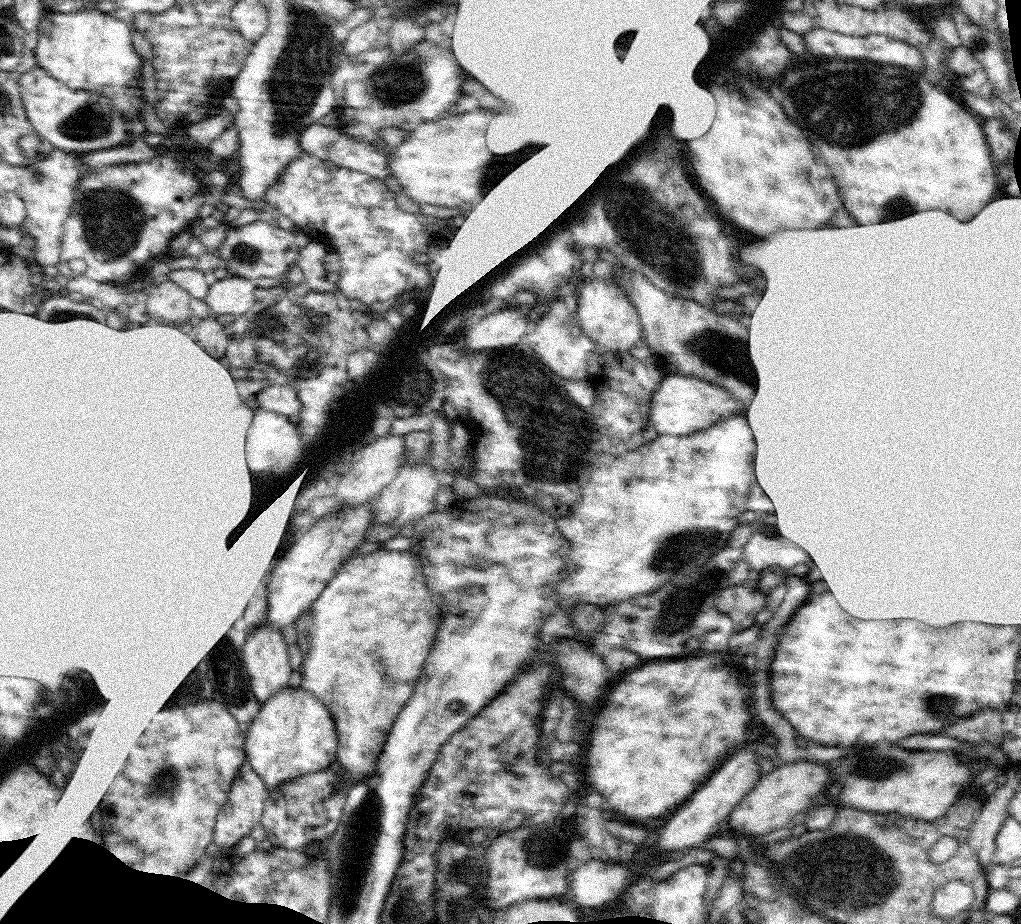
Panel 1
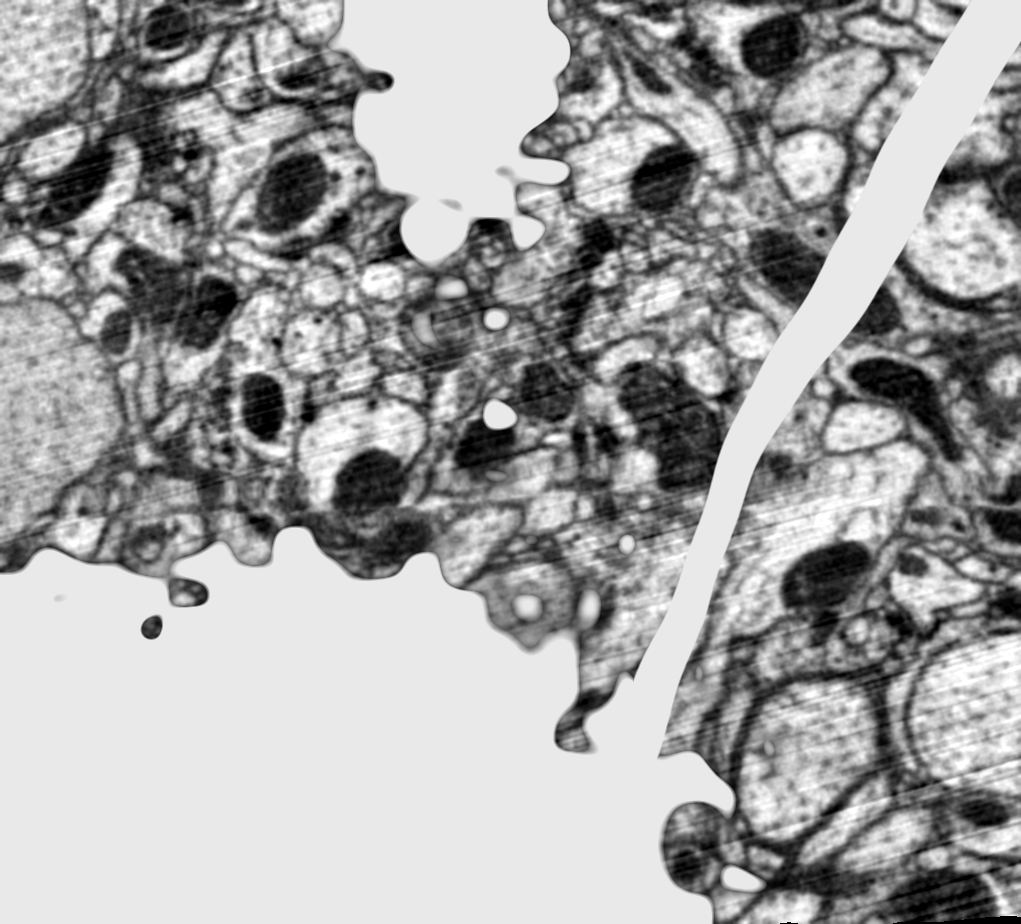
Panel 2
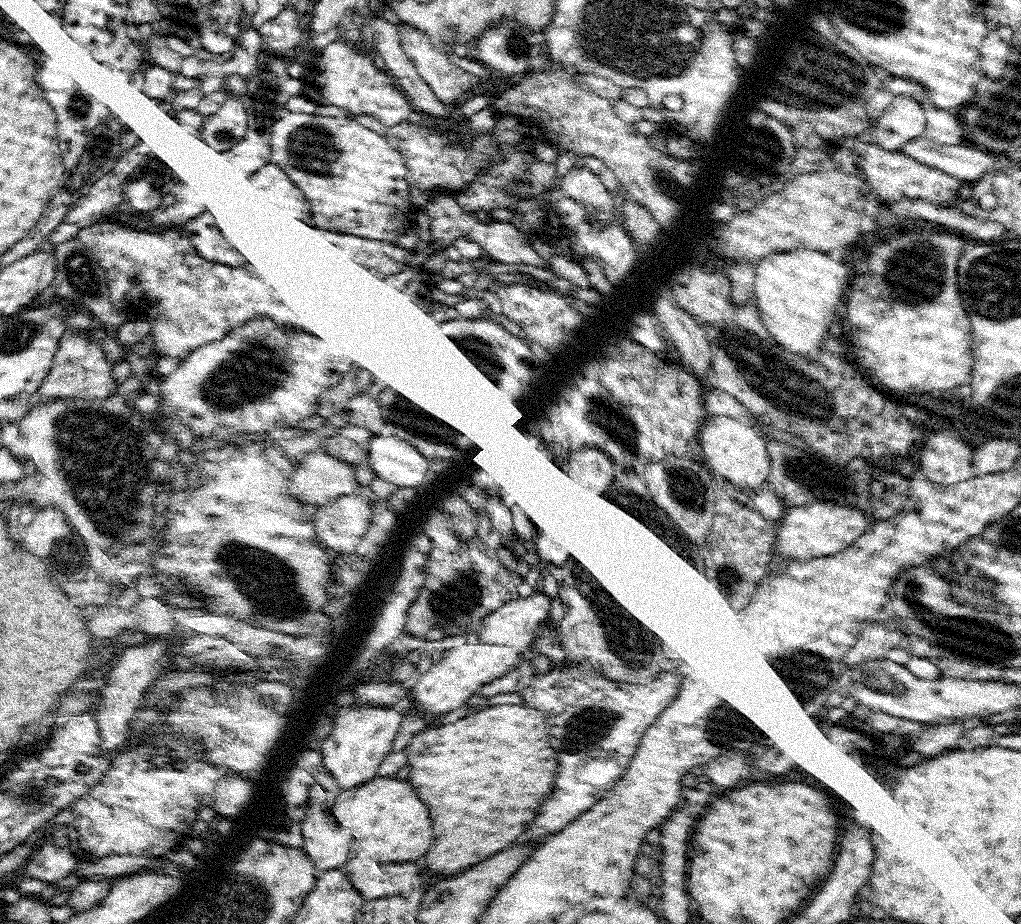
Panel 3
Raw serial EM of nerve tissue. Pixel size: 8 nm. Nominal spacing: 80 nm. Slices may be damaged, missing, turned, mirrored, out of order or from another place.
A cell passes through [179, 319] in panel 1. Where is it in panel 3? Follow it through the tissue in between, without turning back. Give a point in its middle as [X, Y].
[328, 474]

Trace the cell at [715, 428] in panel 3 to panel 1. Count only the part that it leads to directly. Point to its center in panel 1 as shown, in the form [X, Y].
[605, 314]

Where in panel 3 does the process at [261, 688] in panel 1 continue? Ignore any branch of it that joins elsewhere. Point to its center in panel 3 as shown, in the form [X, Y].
[364, 737]

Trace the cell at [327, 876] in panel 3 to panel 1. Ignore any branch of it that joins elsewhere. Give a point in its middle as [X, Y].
[247, 798]

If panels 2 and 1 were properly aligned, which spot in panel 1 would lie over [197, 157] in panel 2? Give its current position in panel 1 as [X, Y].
[2, 209]

